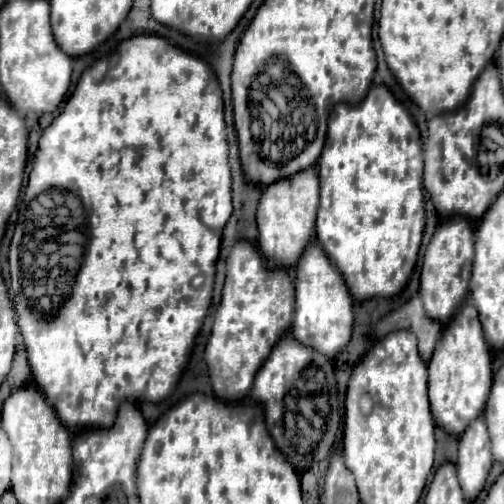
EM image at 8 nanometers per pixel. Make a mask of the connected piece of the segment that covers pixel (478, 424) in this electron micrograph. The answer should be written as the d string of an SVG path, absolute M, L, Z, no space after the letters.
M479 416L459 436L457 474L467 500L473 500L483 490L491 464L493 464L493 456L491 456L487 424L485 418Z

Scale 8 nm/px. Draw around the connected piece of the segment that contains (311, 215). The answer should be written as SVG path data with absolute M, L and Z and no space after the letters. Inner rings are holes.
M307 168L291 178L279 178L271 182L263 192L257 206L257 228L259 228L259 250L269 262L269 266L291 268L297 264L301 250L313 240L315 216L319 202L319 182L315 168Z

